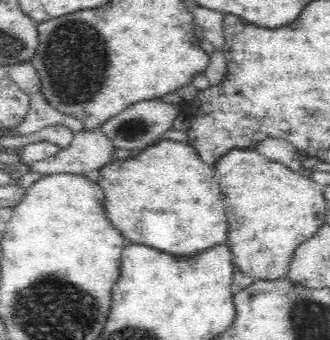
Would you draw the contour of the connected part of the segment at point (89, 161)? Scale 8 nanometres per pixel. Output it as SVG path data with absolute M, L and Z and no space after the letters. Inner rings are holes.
M99 129L95 131L83 130L74 134L74 139L68 148L59 152L59 155L51 156L46 160L31 162L28 166L22 166L21 172L36 172L44 176L51 174L88 174L88 172L104 168L111 160L111 152L115 147L111 140L107 139Z

